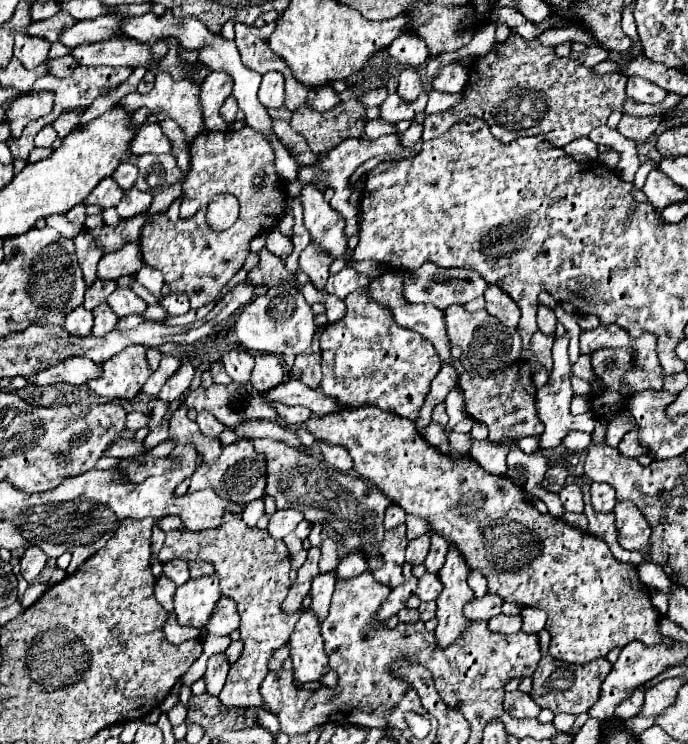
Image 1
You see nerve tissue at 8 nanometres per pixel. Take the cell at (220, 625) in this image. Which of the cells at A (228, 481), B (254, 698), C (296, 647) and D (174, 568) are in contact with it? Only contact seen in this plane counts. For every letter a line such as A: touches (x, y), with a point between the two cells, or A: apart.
A: apart
B: touches (236, 609)
C: apart
D: apart

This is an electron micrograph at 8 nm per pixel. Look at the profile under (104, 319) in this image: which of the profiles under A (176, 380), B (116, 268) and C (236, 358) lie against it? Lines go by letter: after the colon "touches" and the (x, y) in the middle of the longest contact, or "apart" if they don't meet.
A: apart
B: apart
C: apart

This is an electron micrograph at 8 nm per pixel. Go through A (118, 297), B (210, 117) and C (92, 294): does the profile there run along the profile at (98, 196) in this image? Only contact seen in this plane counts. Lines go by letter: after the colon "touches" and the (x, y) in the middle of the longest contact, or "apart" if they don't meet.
A: apart
B: apart
C: apart

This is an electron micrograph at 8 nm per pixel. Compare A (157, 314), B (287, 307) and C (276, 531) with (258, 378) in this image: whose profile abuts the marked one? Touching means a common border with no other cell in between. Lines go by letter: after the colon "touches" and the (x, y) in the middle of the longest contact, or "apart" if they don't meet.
A: apart
B: touches (268, 352)
C: apart

